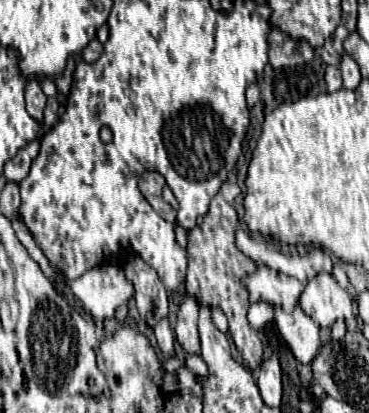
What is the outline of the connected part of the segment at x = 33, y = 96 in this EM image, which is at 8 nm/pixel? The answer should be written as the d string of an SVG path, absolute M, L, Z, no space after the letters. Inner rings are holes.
M28 80L28 84L26 84L26 110L36 122L42 122L44 106L46 106L46 94L42 92L40 84L36 80Z

